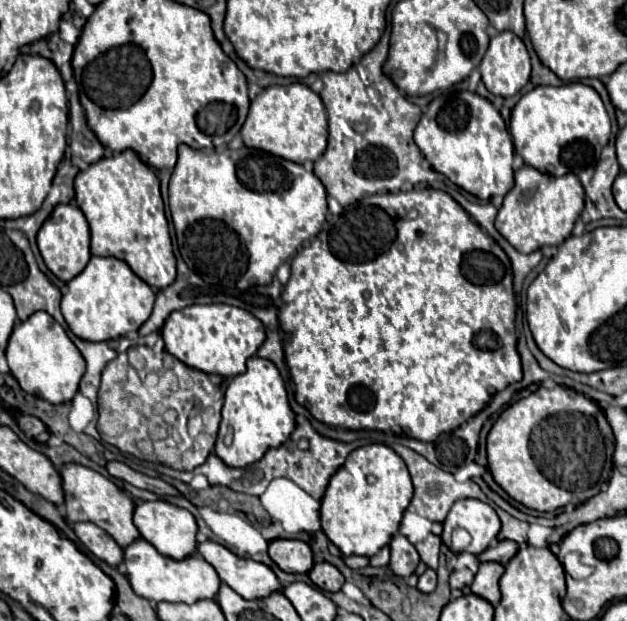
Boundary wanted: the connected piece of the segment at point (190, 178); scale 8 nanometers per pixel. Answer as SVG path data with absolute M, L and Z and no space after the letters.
M181 144L179 146L179 160L177 160L177 166L175 166L175 170L171 174L171 182L169 182L169 208L171 208L171 218L173 218L173 224L175 224L177 244L179 244L181 256L187 262L187 266L193 272L197 272L209 284L219 284L219 286L227 286L227 288L247 290L249 286L269 284L273 274L275 274L275 270L277 270L277 266L283 264L285 260L289 260L289 256L305 240L313 238L321 230L321 224L325 222L325 216L327 216L327 192L325 192L325 186L321 184L321 180L313 172L307 172L301 164L289 162L285 158L279 158L279 156L273 156L273 154L267 154L267 152L261 152L261 150L249 150L249 148L229 150L227 148L223 152L205 154L201 150L193 150L193 148Z

